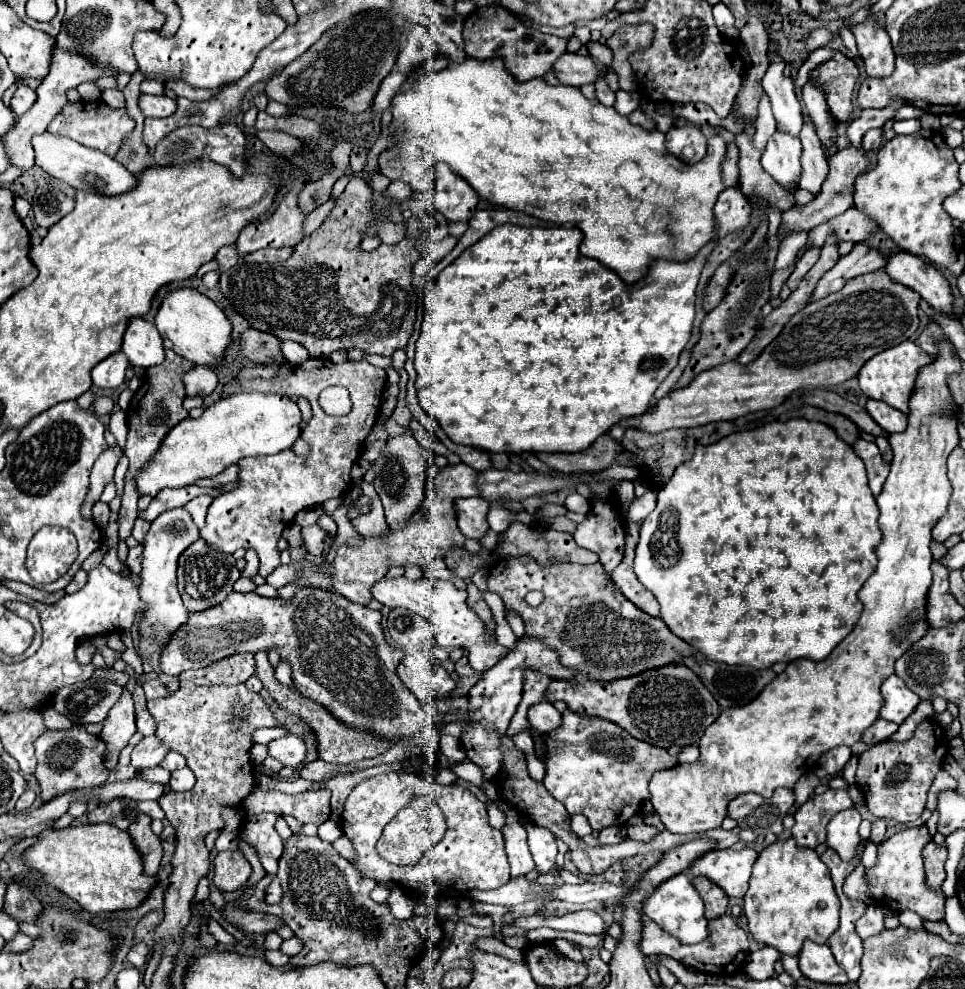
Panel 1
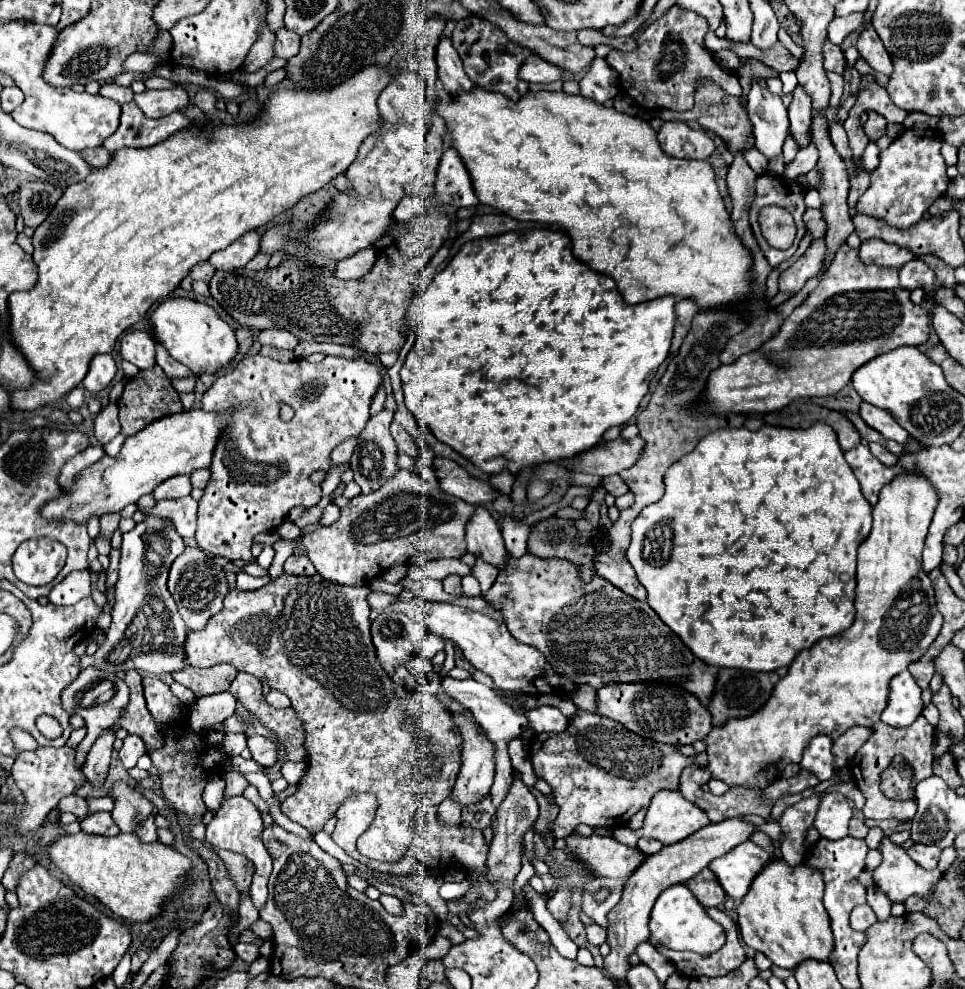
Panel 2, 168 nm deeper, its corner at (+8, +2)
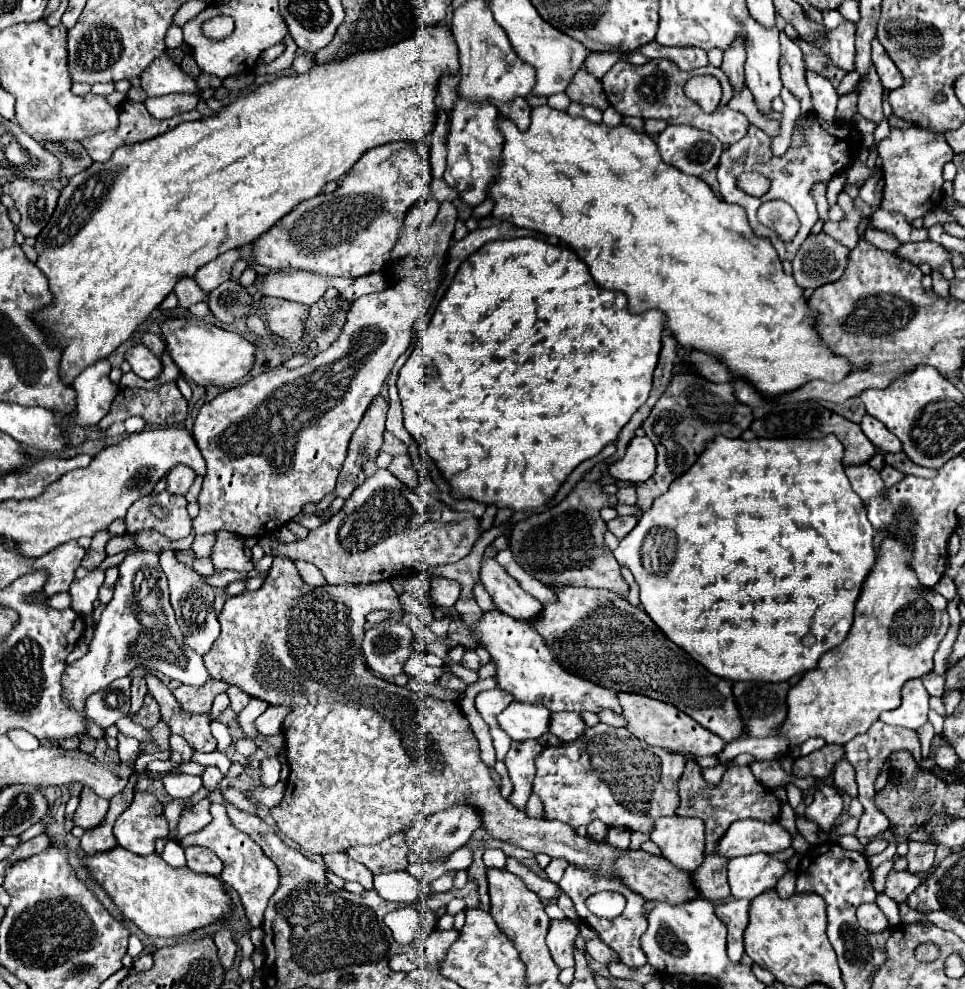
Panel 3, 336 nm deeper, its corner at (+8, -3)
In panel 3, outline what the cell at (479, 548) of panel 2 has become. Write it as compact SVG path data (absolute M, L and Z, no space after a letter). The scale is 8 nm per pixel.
M493 556L483 558L479 578L489 596L493 598L497 610L517 620L533 620L539 614L541 602L537 598L531 598L531 594L527 594L519 586L519 582L509 576L503 566L499 566Z

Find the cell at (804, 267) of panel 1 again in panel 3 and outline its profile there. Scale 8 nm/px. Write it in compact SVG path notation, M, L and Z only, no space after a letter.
M827 234L809 236L793 260L793 278L805 288L819 288L839 280L847 266L849 250Z

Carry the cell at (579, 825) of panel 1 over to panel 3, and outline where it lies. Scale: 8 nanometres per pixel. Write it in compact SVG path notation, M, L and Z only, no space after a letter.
M552 858L545 869L548 879L558 884L568 865L569 863L564 858Z

